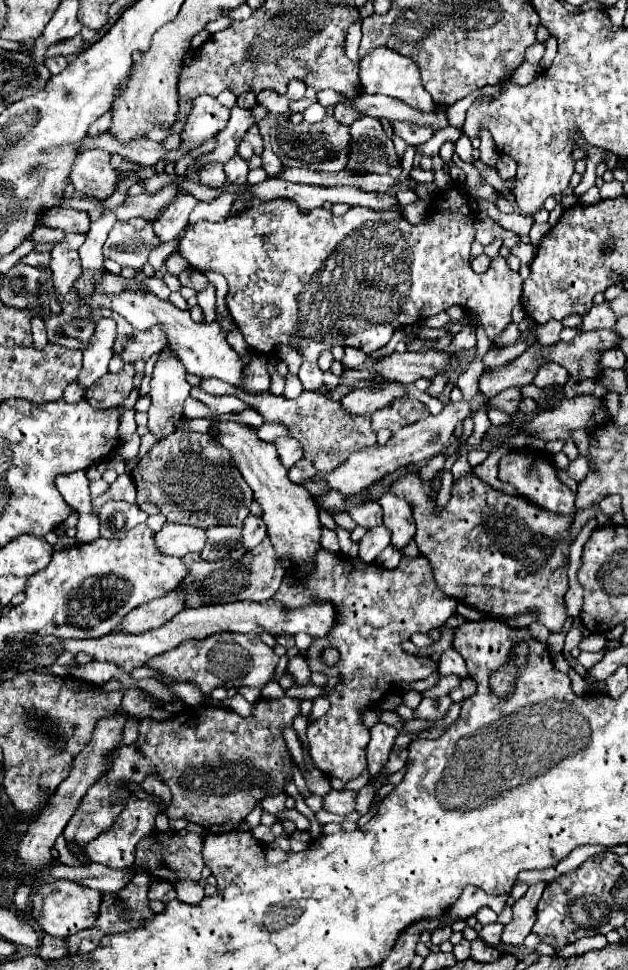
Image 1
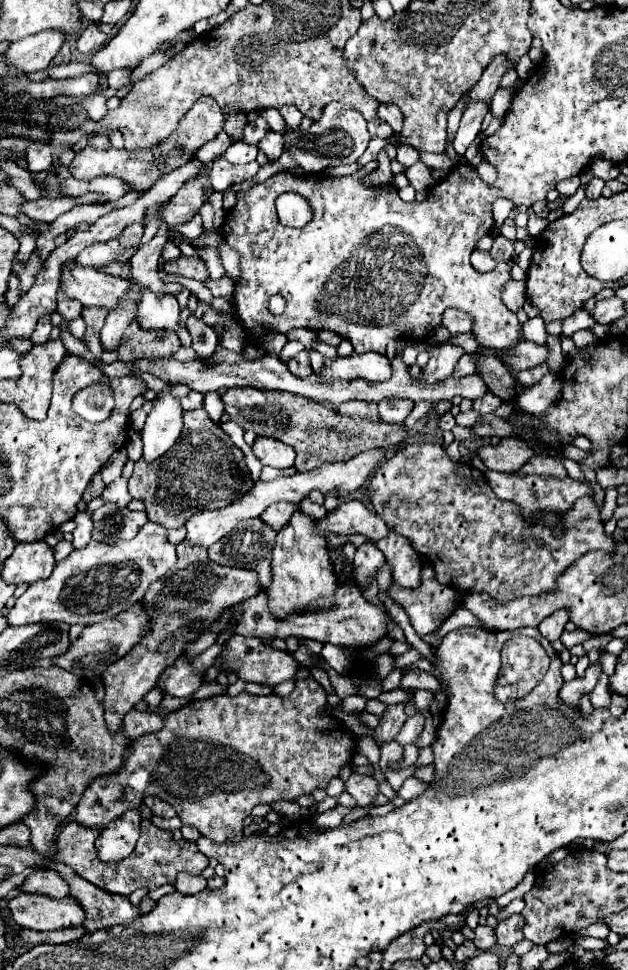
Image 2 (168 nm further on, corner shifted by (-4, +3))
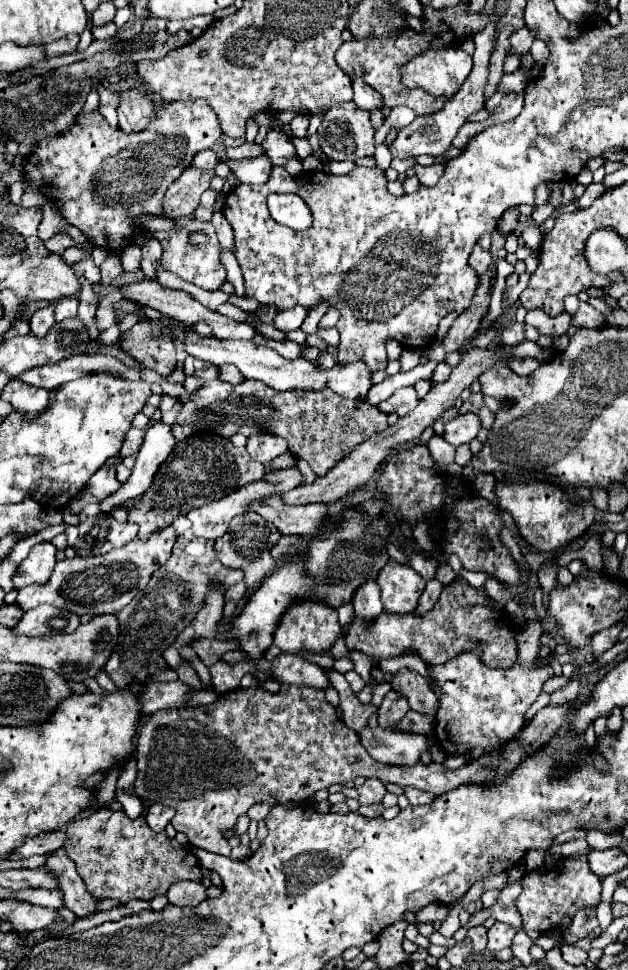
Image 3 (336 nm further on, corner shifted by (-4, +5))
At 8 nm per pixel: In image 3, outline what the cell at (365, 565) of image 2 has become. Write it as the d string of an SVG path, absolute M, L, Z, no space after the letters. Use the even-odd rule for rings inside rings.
M366 581L354 595L354 615L364 621L372 621L382 613L380 587L376 581Z

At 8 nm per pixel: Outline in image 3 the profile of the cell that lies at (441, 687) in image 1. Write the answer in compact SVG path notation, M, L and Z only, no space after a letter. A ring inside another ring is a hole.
M338 671L330 673L330 681L340 695L340 709L342 709L344 725L348 729L354 729L356 733L360 733L368 725L368 717L372 713L376 713L376 707L374 705L362 705L358 701L358 697L352 693L352 689L346 685L344 675L340 675Z

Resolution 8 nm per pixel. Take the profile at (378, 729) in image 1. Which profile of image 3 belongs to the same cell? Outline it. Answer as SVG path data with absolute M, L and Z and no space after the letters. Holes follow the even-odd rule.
M390 691L384 697L382 705L378 707L378 725L382 729L392 729L406 715L408 709L410 707L408 707L408 701L404 699L404 695L400 695L396 691Z

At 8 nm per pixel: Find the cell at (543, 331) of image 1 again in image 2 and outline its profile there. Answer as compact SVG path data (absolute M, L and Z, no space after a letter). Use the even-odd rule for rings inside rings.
M542 317L528 319L528 321L522 325L522 337L524 337L524 339L528 339L528 341L534 341L534 343L544 345L544 343L546 343L546 339L548 339L546 321L544 321Z

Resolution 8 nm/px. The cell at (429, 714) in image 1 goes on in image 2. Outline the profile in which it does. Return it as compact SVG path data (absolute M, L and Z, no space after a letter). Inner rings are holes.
M416 713L414 717L408 717L408 719L406 719L406 723L404 723L404 727L402 727L402 729L400 729L400 733L396 735L396 741L398 741L400 745L414 743L414 739L420 735L420 731L422 731L424 723L426 723L426 717L424 717L422 713Z

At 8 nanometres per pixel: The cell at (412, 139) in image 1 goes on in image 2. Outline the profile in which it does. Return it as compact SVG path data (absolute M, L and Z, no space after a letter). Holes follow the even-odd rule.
M382 103L382 105L378 107L378 117L384 119L386 123L390 123L396 133L400 133L402 123L404 123L404 117L402 117L402 113L400 113L400 107L396 107L394 103Z

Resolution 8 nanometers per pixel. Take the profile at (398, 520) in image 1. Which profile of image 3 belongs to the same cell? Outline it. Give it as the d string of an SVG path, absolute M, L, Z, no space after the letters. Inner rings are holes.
M390 561L378 577L384 611L392 615L406 615L416 609L426 581L408 565Z

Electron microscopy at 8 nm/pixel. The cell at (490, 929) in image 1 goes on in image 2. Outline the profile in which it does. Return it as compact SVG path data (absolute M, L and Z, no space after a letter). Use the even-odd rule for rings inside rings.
M478 925L474 933L476 933L474 945L476 945L480 951L488 951L488 949L496 943L496 933L494 933L494 929L488 927L488 925Z

